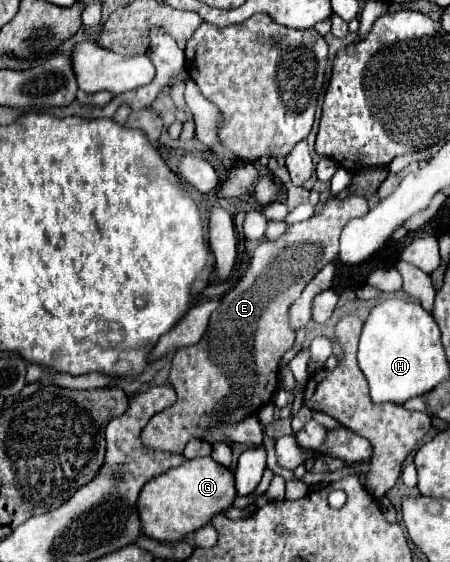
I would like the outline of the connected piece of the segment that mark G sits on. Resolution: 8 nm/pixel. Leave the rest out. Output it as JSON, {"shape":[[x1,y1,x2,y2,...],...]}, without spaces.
{"shape":[[195,457,151,479,139,495,143,533,157,541,175,543,207,525,217,513,227,511,237,497,233,473,211,457]]}

